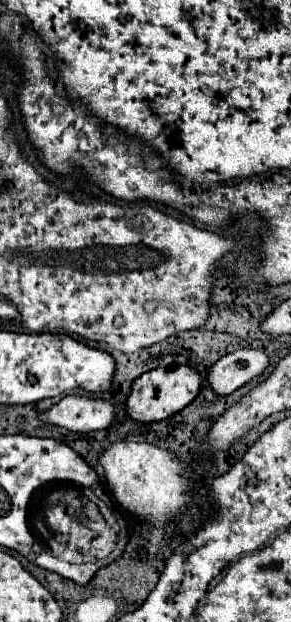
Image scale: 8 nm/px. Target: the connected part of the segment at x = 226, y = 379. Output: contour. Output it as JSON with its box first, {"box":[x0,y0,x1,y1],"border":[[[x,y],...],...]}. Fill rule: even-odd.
{"box":[208,349,268,395],"border":[[[238,349],[220,357],[208,371],[208,385],[216,395],[230,395],[268,367],[268,357],[256,349]]]}

